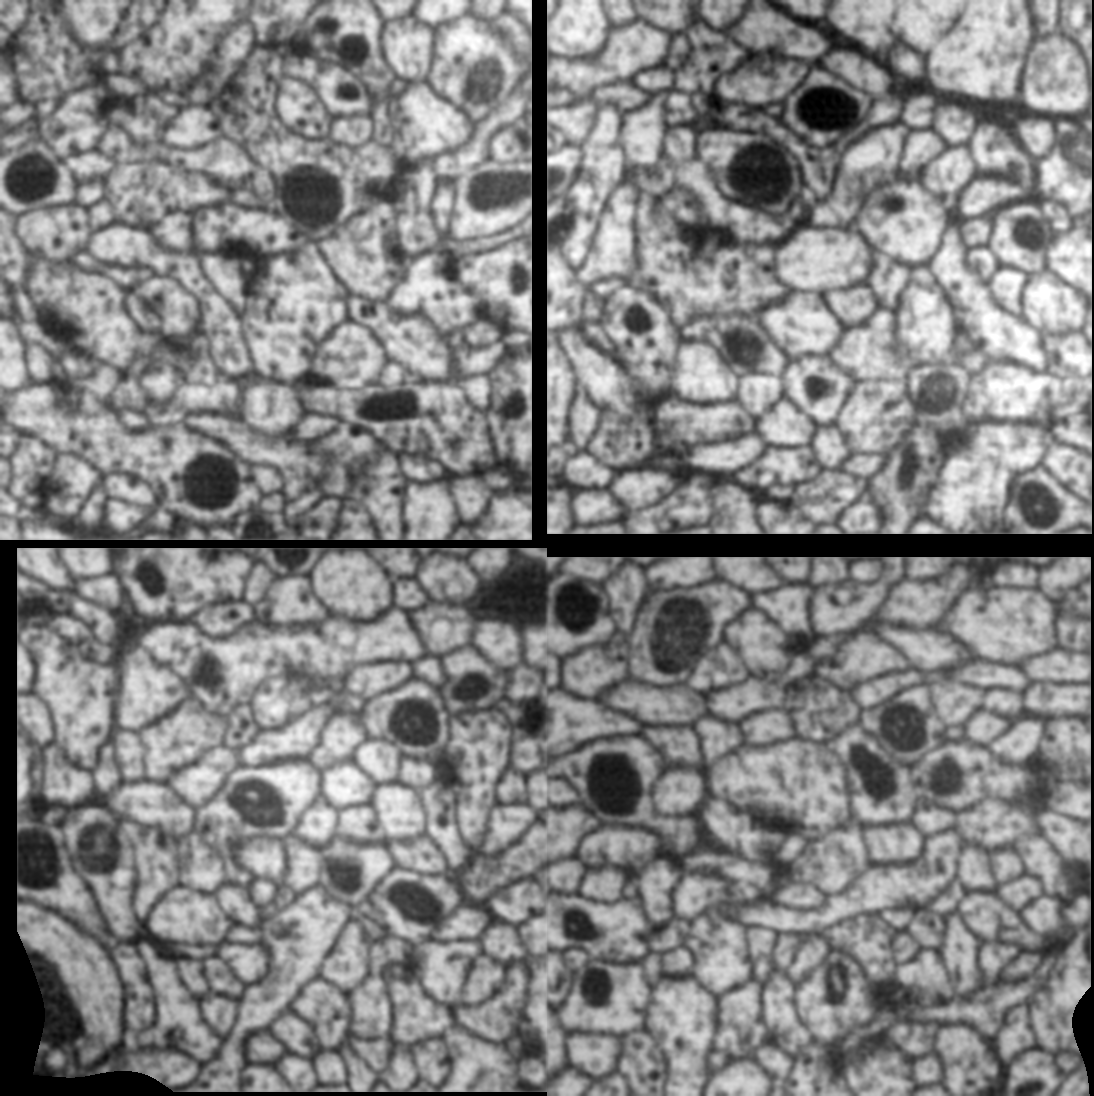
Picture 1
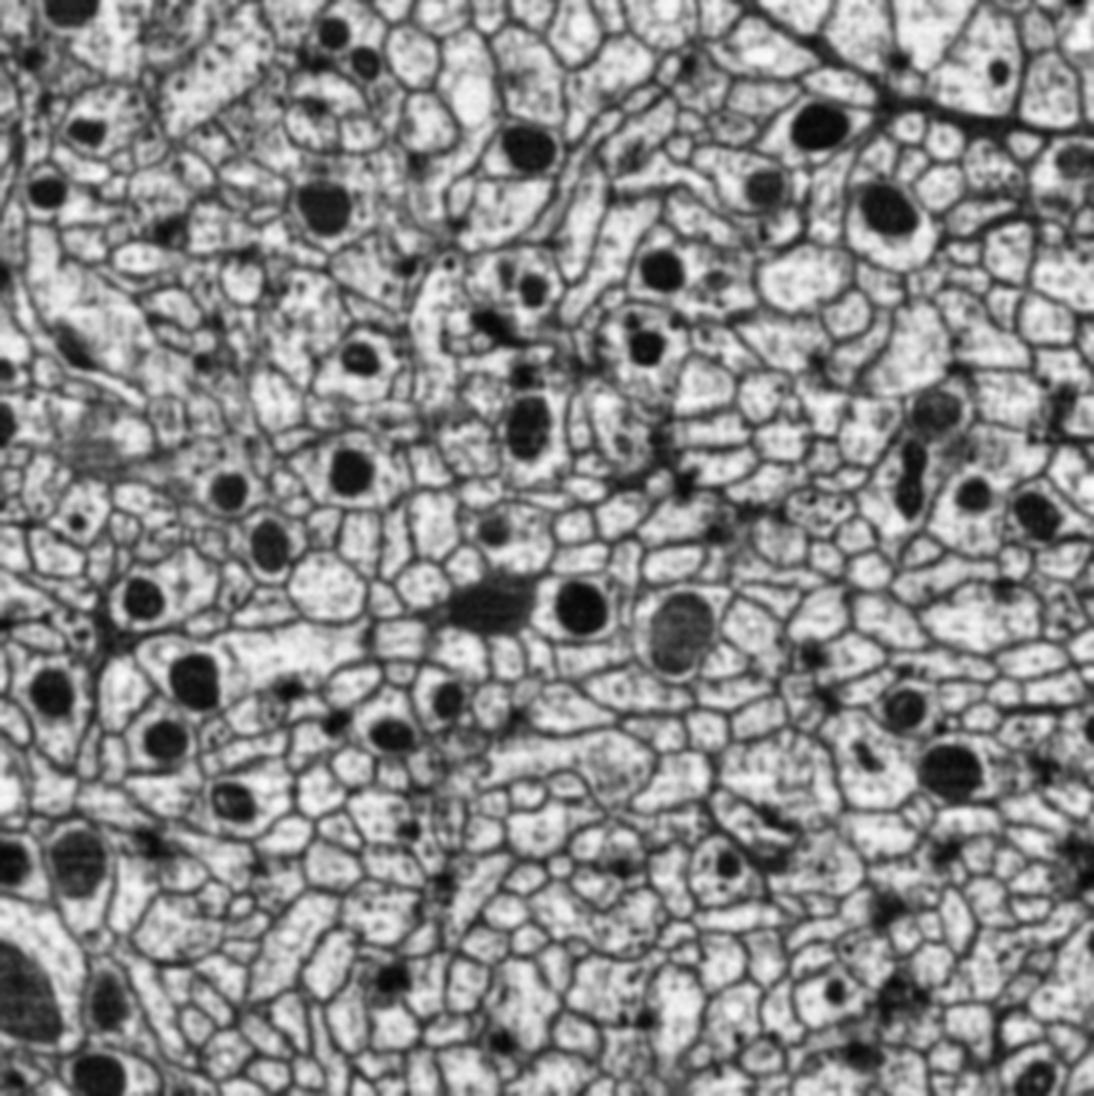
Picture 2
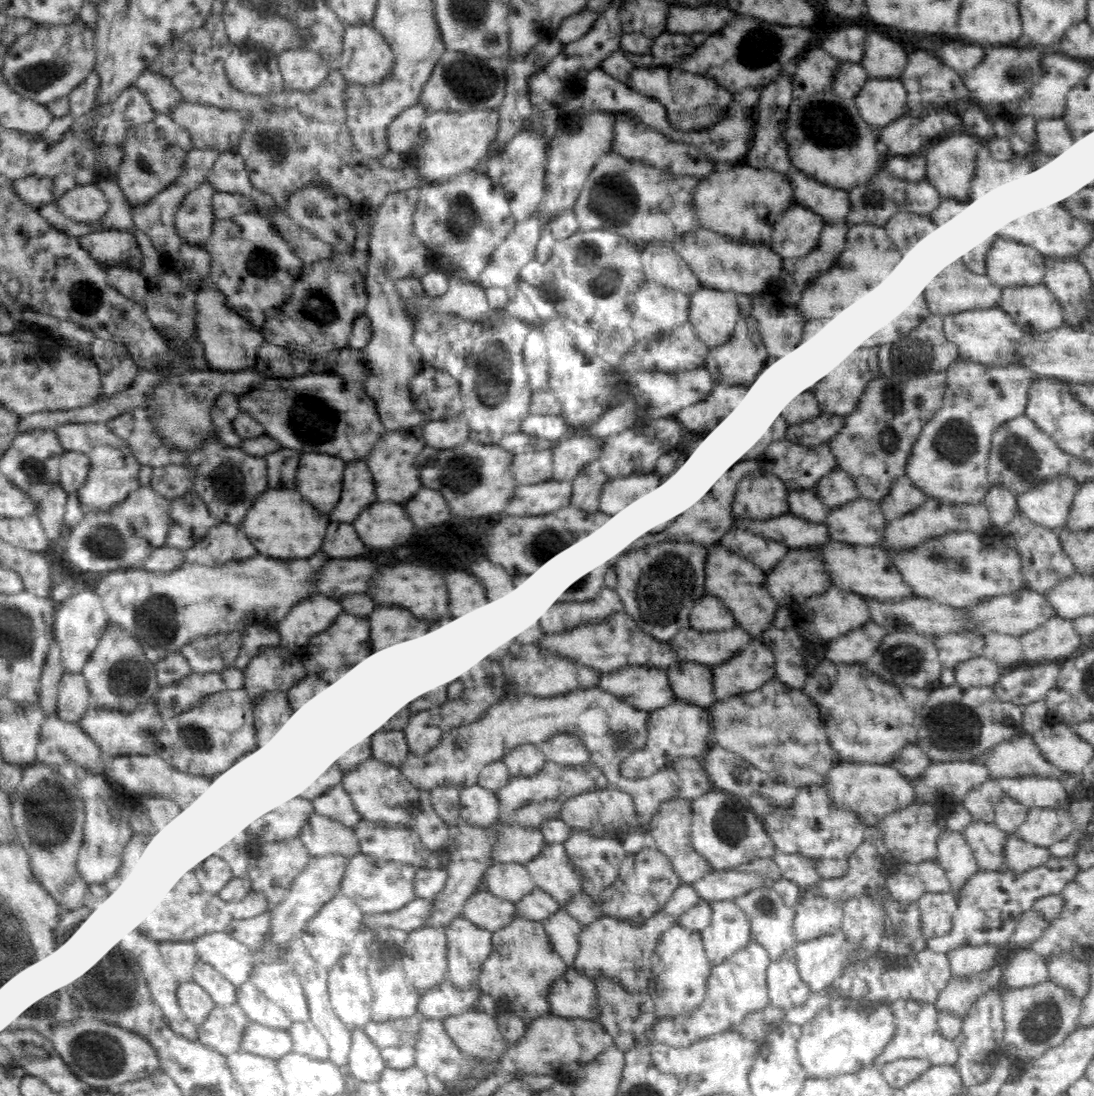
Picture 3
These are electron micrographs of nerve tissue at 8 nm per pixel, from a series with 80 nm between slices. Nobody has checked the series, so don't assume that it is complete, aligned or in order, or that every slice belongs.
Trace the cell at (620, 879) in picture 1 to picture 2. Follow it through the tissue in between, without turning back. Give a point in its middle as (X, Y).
(602, 890)

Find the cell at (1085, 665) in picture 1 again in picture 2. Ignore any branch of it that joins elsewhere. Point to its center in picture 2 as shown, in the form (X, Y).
(1030, 660)

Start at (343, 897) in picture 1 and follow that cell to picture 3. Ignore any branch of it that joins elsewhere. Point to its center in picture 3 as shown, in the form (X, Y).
(324, 839)

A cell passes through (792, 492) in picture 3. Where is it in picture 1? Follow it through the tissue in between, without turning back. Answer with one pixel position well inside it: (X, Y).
(830, 567)

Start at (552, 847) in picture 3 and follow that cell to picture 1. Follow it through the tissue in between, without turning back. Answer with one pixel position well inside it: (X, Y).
(617, 932)

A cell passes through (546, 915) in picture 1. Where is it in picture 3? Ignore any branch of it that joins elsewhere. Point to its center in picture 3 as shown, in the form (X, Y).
(538, 906)

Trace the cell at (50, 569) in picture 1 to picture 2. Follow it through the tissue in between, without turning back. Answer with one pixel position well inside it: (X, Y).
(5, 545)

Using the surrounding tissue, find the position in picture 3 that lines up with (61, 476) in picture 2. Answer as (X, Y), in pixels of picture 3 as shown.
(14, 418)

